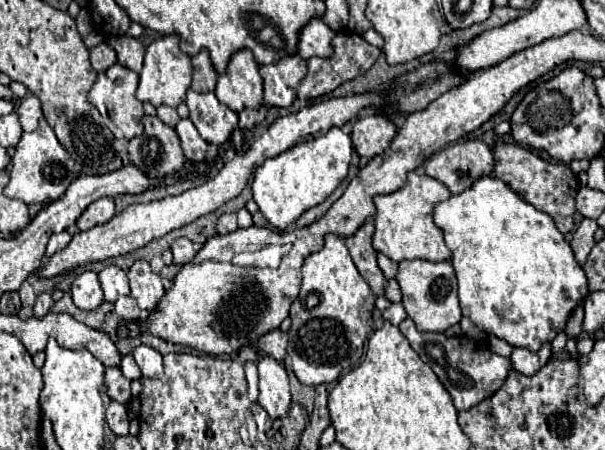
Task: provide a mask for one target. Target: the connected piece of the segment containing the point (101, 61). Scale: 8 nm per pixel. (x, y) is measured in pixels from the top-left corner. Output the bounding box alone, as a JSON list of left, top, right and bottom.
[90,44,116,72]

